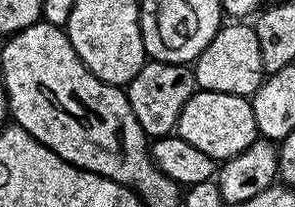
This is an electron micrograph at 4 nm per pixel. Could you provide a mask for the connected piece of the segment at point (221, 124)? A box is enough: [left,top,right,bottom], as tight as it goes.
[175,91,258,163]

